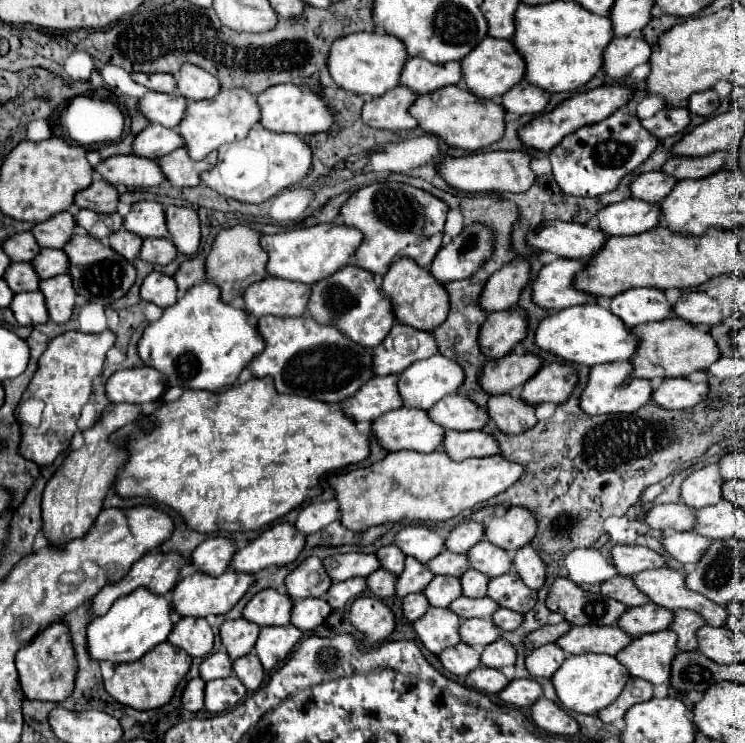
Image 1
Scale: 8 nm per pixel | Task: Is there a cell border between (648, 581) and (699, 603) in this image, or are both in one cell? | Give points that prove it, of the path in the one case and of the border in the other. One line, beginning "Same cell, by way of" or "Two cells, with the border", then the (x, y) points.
Same cell, by way of (650, 576)

